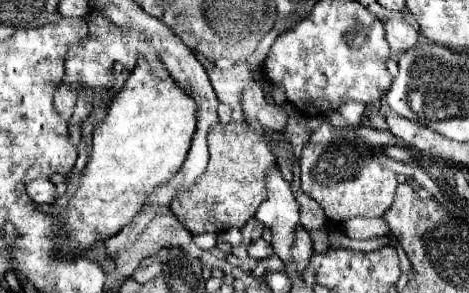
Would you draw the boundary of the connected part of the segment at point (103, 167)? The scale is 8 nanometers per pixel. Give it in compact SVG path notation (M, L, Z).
M139 60L137 68L127 78L125 86L113 98L105 120L95 128L91 142L91 156L81 174L79 188L73 198L69 198L63 220L65 234L73 236L77 250L85 252L97 246L103 240L113 238L141 208L147 196L169 178L177 174L181 168L187 150L191 146L191 138L195 132L195 102L181 90L173 78L155 80L145 60Z

